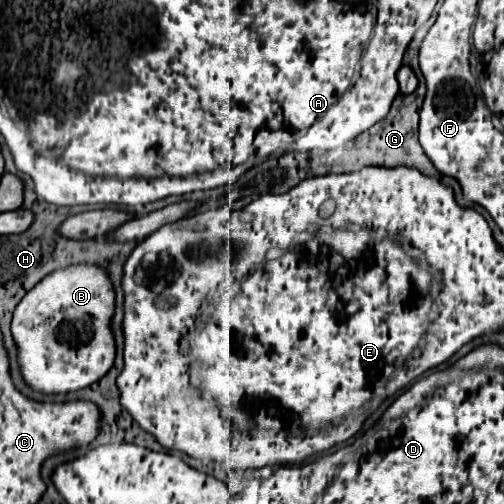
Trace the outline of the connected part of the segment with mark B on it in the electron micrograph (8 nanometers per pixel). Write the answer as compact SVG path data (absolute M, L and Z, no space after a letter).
M93 264L71 266L45 276L17 304L11 322L25 384L45 394L67 394L103 378L115 360L115 340L109 330L113 308L113 286L105 270L93 268Z

